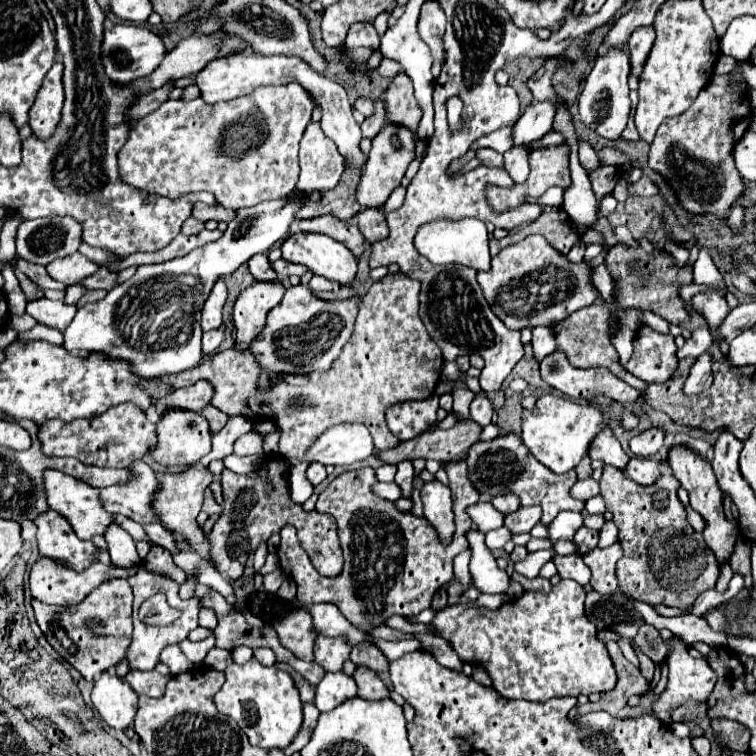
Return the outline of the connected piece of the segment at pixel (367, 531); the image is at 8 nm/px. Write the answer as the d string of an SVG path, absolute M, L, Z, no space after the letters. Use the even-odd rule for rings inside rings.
M463 460L447 462L447 475L449 487L453 490L455 514L455 534L447 546L439 540L437 530L425 518L419 518L413 512L399 512L395 502L383 500L373 492L373 486L379 482L373 468L349 470L333 478L319 494L317 510L335 516L345 566L335 578L317 574L297 542L294 526L284 526L277 556L283 574L297 584L297 600L303 604L333 602L341 614L365 634L385 624L393 614L413 618L427 610L435 592L453 578L453 558L469 548L467 532L471 528L471 518L465 508L479 500L477 490L473 490L467 478L467 466Z

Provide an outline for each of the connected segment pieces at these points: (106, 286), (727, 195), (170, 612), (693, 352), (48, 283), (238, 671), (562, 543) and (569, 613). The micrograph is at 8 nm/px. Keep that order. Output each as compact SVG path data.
M101 266L97 270L97 274L93 274L93 278L85 278L85 282L81 282L85 288L103 288L103 290L113 290L119 284L119 274L111 272L109 268Z
M715 74L689 110L685 110L681 116L667 118L659 126L649 150L649 166L671 182L685 210L725 218L731 204L741 196L743 182L735 170L731 150L745 134L749 120L751 106L747 96L731 100L727 76Z
M155 594L149 600L145 600L139 608L139 618L145 624L171 624L179 616L177 610L169 608L165 594Z
M699 327L691 332L691 338L685 342L682 348L677 350L677 357L679 360L686 356L697 358L705 350L711 352L713 358L718 361L723 357L720 349L712 345L710 331L705 327Z
M17 258L17 268L19 268L23 274L27 274L35 284L39 284L43 290L45 290L45 288L65 290L65 286L61 286L57 280L53 280L53 278L47 274L45 266L41 266L41 264L29 264L29 262Z
M255 658L247 664L231 664L225 670L225 684L213 698L221 714L231 716L249 736L251 744L257 748L281 748L285 750L303 722L303 702L299 692L287 672L275 666L263 666Z
M559 540L553 544L555 552L559 556L569 556L569 554L577 554L577 544L575 542L569 542L569 540Z
M561 580L553 586L551 594L523 592L519 600L509 600L497 610L473 608L455 604L445 610L439 610L433 618L437 634L451 642L459 658L465 662L483 664L493 680L493 688L505 698L523 698L545 702L555 696L579 696L591 692L607 692L615 686L617 676L607 654L605 644L595 638L593 624L585 618L583 610L585 590L573 580Z

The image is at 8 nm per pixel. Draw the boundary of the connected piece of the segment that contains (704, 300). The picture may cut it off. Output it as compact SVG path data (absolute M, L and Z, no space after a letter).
M715 292L697 294L697 296L691 300L691 306L705 316L705 320L707 320L709 326L711 326L711 330L715 330L715 328L723 322L725 314L729 312L729 306L727 306L725 298L719 296L719 294L715 294Z

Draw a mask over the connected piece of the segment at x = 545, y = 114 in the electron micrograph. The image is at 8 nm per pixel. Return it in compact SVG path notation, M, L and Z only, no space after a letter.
M535 102L527 112L513 124L513 146L527 146L533 140L545 136L553 124L553 104Z

